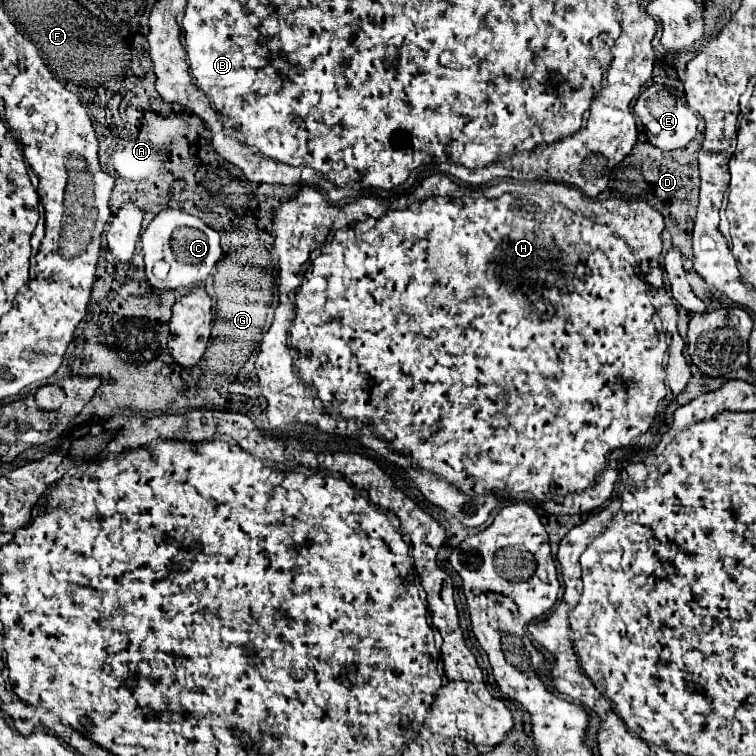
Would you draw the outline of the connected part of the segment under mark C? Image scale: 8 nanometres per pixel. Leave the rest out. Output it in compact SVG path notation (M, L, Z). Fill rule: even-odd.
M176 209L160 211L152 219L152 223L144 229L140 241L142 241L146 277L150 285L156 289L196 287L208 279L210 271L222 257L220 235L198 217Z

